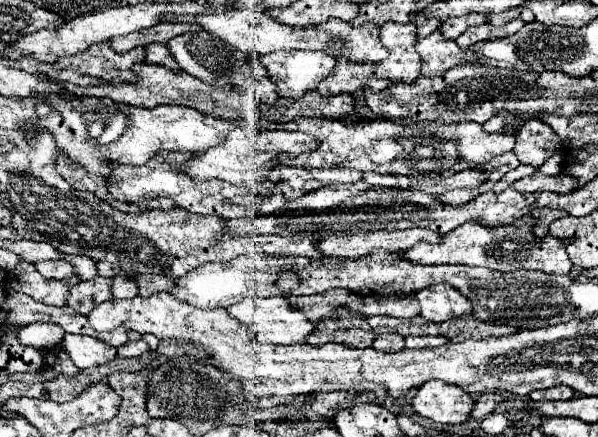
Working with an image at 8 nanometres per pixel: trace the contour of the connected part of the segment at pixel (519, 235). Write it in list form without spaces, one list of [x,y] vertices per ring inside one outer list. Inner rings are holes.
[[[523,216],[515,224],[499,228],[485,228],[481,224],[467,222],[461,228],[455,228],[453,232],[445,234],[441,244],[421,242],[411,250],[407,250],[403,256],[415,264],[465,264],[465,266],[485,266],[503,272],[531,268],[549,274],[569,274],[573,266],[565,250],[569,240],[557,240],[549,234],[537,240],[537,236],[533,236],[535,222],[537,220],[533,220],[533,216]]]

